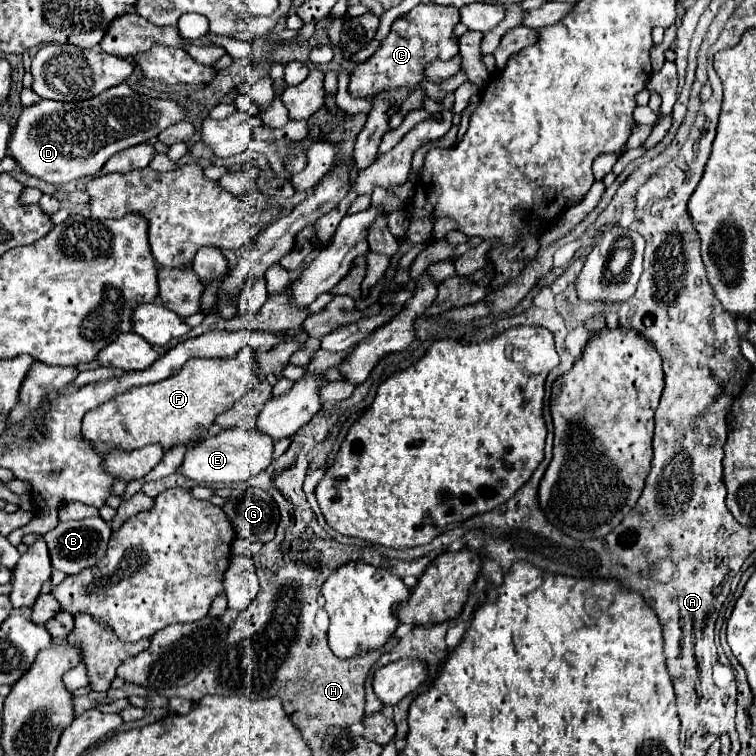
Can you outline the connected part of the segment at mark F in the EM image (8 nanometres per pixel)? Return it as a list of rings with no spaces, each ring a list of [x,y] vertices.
[[[244,349],[242,353],[236,353],[232,359],[192,359],[188,361],[180,373],[160,381],[160,383],[150,383],[142,387],[132,387],[106,403],[90,409],[84,419],[82,419],[82,437],[92,443],[92,447],[106,445],[108,449],[118,449],[118,451],[134,451],[144,445],[158,443],[162,445],[164,451],[170,451],[172,447],[178,445],[196,445],[208,437],[208,429],[212,427],[214,419],[232,409],[236,401],[240,401],[246,391],[254,389],[258,385],[256,377],[256,353],[252,349]]]

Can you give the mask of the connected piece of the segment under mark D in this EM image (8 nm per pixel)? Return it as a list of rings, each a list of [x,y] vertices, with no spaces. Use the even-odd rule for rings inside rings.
[[[126,83],[80,103],[44,99],[22,109],[8,141],[8,151],[22,171],[52,185],[64,185],[88,175],[94,177],[118,151],[148,143],[170,125],[186,121],[188,111],[174,99],[148,99],[150,97],[132,91]]]

